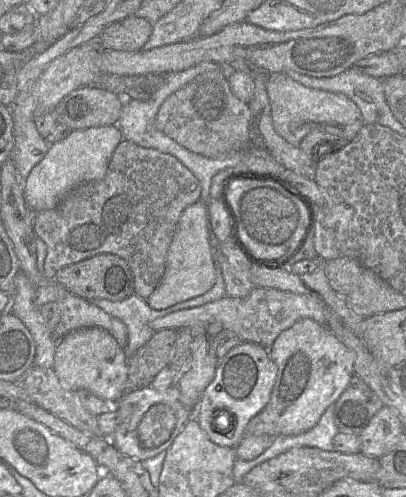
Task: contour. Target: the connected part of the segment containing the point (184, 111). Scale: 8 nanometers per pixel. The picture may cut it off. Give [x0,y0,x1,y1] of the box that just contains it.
[156,68,251,158]

